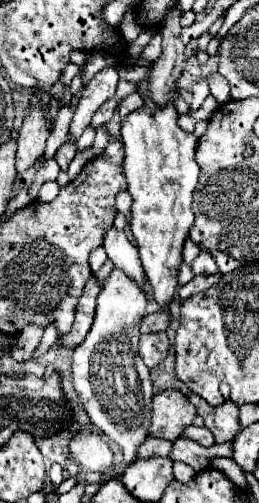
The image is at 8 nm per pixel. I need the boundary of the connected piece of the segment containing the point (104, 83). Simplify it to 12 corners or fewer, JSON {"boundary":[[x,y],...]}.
{"boundary":[[116,67],[94,75],[80,95],[68,127],[68,143],[78,141],[94,111],[116,93]]}

